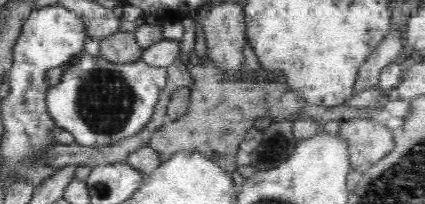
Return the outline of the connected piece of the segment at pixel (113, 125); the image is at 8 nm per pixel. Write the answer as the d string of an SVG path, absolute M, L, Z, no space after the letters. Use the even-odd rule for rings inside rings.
M86 53L63 73L60 83L47 93L47 110L60 128L68 130L80 146L110 146L123 141L140 130L155 113L160 94L167 84L167 70L146 65L142 59L126 64L116 64L100 56Z

